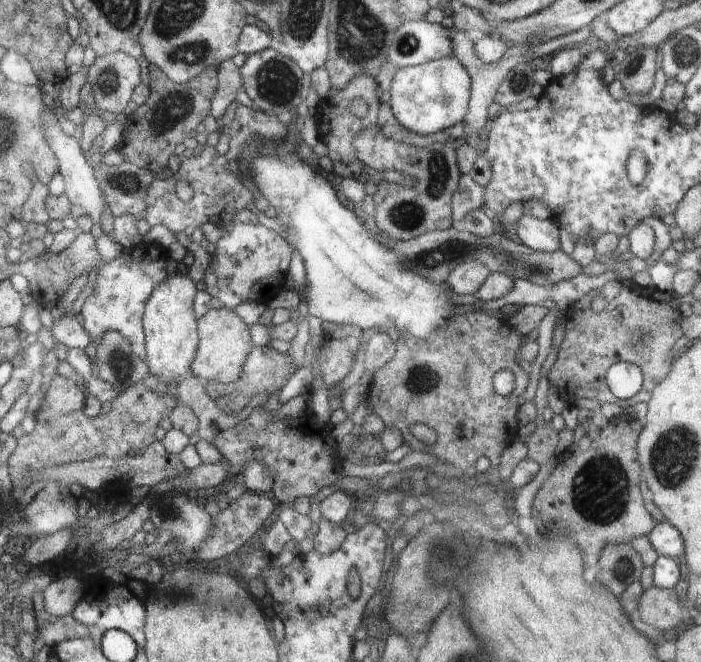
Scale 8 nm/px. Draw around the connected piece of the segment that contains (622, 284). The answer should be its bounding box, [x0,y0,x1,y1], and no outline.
[548,280,682,408]

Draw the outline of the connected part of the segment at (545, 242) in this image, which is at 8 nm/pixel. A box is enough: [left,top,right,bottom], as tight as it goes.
[513,214,560,253]

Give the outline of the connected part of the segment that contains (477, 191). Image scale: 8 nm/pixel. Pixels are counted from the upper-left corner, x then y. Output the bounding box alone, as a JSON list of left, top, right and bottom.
[451,176,483,226]

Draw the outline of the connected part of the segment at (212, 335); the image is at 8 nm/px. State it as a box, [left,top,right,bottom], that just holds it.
[191,308,254,385]

